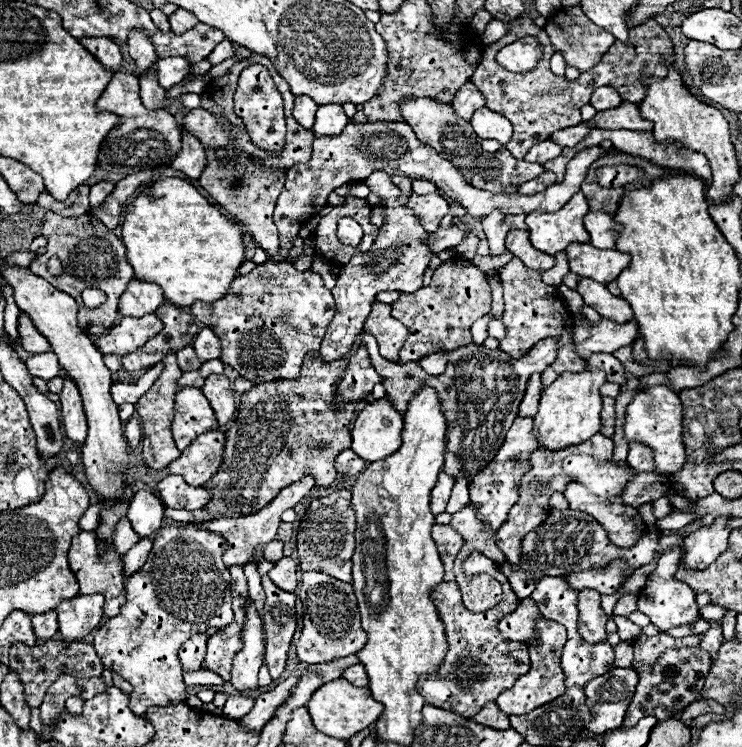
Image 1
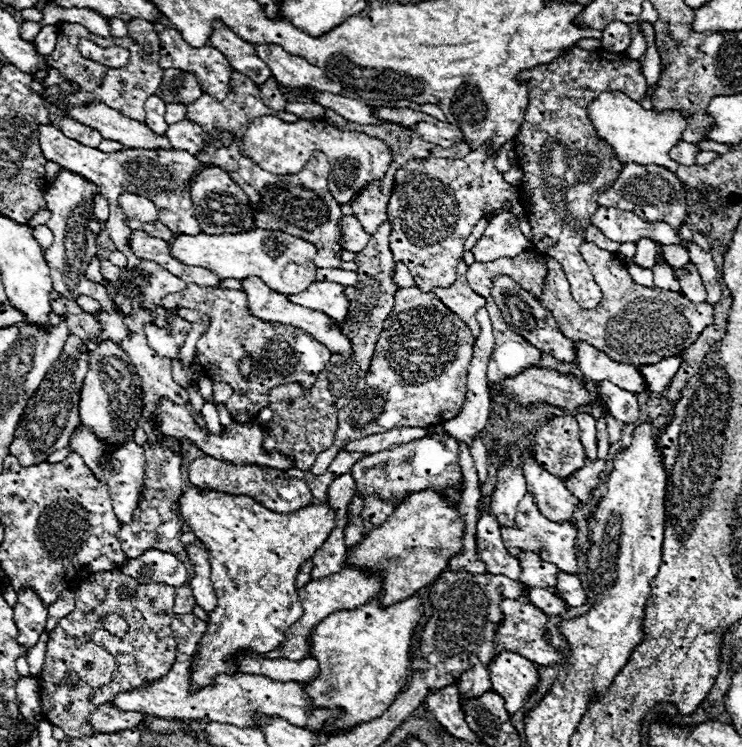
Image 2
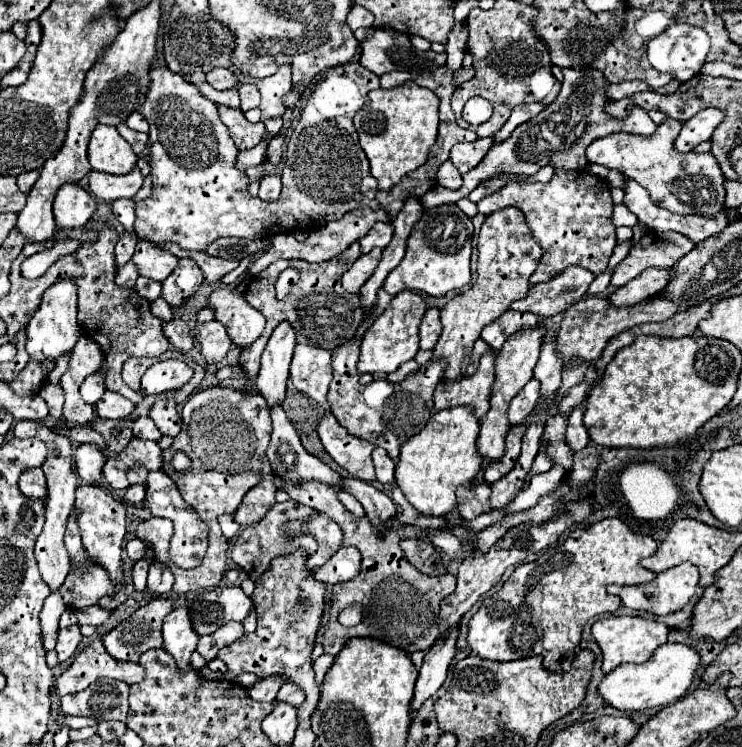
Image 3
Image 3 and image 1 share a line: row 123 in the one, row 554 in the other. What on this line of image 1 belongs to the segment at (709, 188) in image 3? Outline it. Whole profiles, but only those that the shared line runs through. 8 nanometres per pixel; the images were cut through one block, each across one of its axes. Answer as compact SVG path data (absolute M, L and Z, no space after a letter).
M678 546L666 550L660 556L660 560L658 560L656 570L650 574L646 586L638 594L638 608L640 608L640 612L650 616L652 624L658 626L662 632L666 632L670 628L676 628L676 626L692 624L698 618L698 606L694 602L692 588L688 588L688 584L680 584L678 580L672 580L674 572L676 572L678 558L680 558L680 548Z

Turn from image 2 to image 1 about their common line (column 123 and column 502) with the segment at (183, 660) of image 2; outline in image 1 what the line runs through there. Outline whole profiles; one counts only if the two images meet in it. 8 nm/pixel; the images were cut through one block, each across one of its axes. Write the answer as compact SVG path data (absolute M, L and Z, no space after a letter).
M538 620L538 644L530 646L530 670L520 676L520 680L516 680L516 684L508 690L502 692L496 698L496 704L500 706L502 712L508 714L528 714L534 708L554 700L556 696L564 694L564 672L560 668L560 654L562 654L562 646L566 642L566 628L562 624L556 624L552 620Z

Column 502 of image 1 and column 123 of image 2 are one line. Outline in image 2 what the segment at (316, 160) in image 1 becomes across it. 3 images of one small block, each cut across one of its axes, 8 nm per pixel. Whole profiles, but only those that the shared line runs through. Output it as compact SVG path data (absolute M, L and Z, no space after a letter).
M124 192L120 196L120 208L130 220L140 220L140 222L156 222L158 220L158 208L144 196Z

